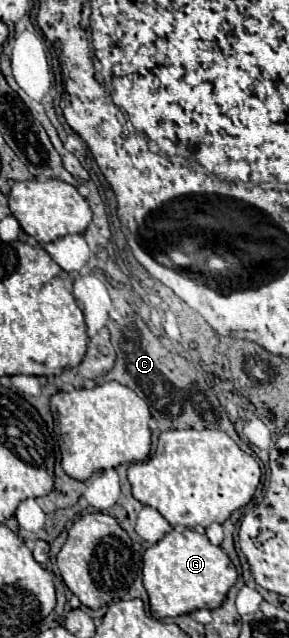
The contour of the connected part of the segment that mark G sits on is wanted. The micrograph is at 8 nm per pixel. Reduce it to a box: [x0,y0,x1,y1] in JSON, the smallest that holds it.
[142,528,238,620]

